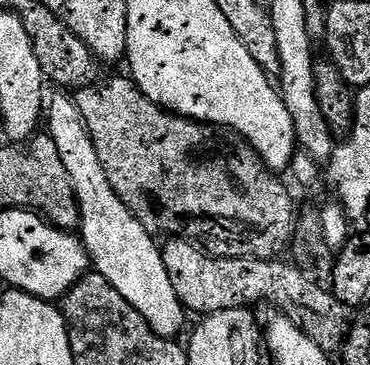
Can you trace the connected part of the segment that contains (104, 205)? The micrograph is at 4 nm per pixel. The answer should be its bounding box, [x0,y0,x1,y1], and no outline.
[46,94,186,337]

